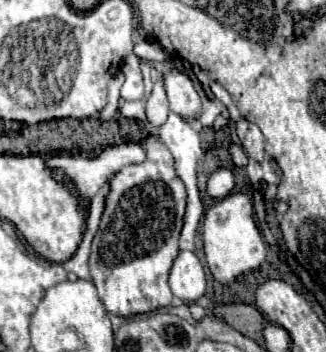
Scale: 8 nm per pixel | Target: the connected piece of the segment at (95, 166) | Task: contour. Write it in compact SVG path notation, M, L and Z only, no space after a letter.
M124 143L104 149L98 157L86 159L86 157L74 157L64 155L58 157L56 163L64 169L64 173L74 181L74 187L78 195L82 197L84 205L90 205L90 199L96 195L96 191L104 185L104 181L120 171L126 165L134 165L144 161L146 153L138 143Z

